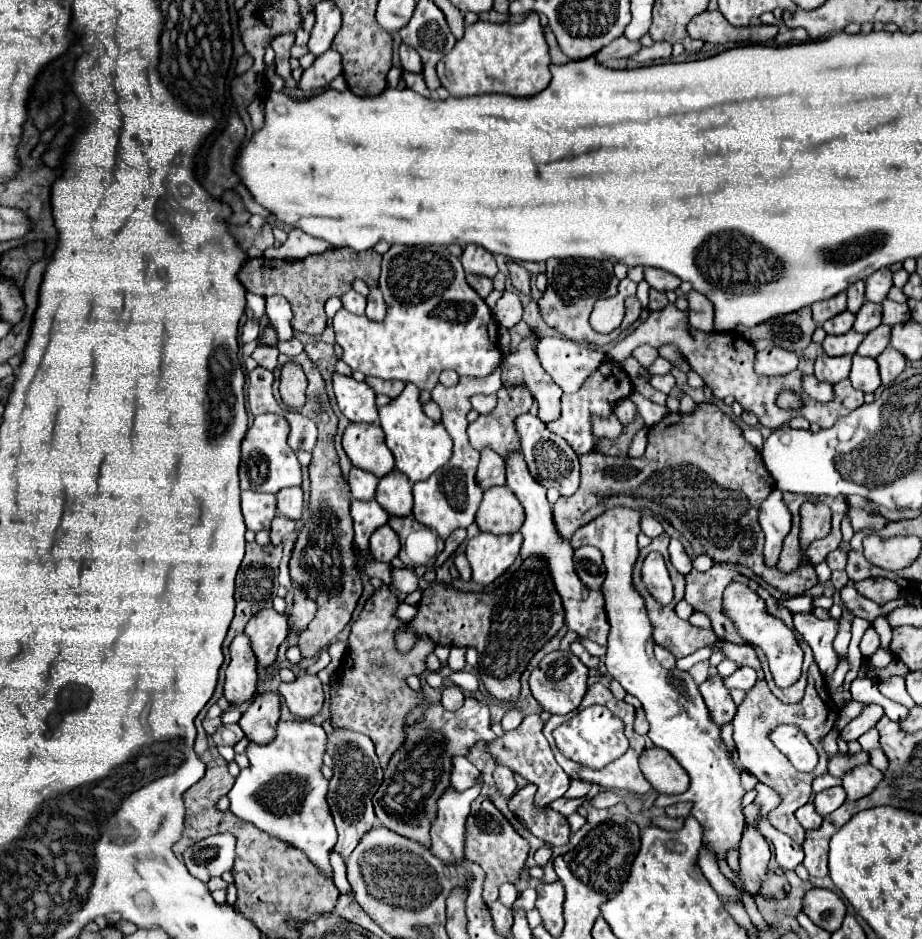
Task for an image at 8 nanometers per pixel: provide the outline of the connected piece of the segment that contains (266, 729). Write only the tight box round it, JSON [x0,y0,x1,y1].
[240,694,280,744]

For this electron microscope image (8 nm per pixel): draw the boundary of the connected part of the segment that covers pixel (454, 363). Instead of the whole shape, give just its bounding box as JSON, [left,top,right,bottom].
[334,244,502,390]

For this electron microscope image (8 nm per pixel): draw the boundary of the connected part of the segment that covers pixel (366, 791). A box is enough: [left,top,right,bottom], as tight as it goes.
[328,730,382,858]

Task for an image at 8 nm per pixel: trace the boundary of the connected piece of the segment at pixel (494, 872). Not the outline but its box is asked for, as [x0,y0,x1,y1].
[464,796,530,904]

